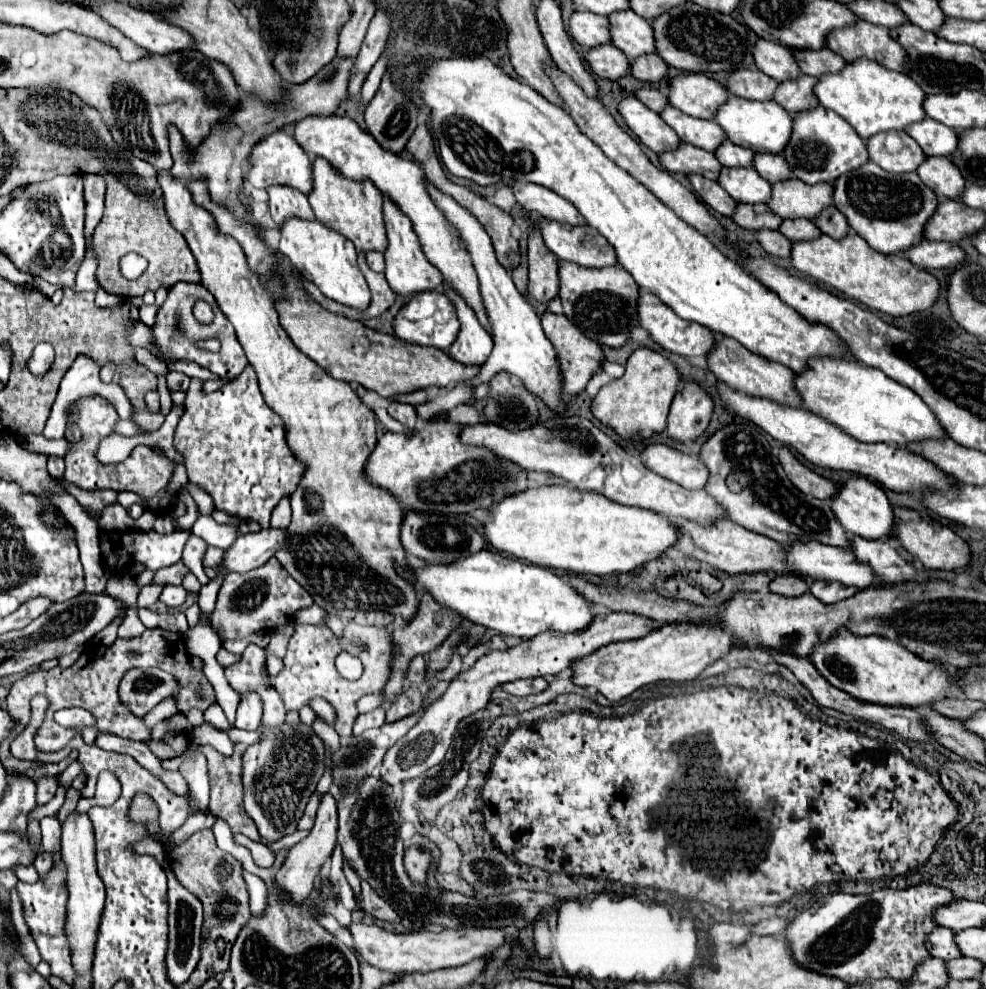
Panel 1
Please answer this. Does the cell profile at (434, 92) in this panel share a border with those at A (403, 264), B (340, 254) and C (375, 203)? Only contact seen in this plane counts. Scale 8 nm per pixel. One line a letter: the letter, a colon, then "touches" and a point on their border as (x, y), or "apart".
A: apart
B: apart
C: apart

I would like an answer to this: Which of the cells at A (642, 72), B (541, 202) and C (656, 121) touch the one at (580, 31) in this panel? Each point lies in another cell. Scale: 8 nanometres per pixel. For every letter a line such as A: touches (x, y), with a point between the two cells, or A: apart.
A: apart
B: apart
C: apart

